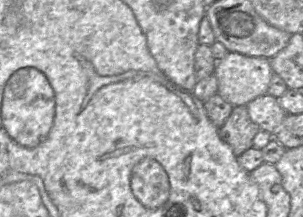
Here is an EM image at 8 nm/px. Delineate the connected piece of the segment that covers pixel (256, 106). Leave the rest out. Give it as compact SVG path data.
M265 94L250 101L247 105L249 116L261 130L270 134L276 132L287 113L278 102L278 98Z

